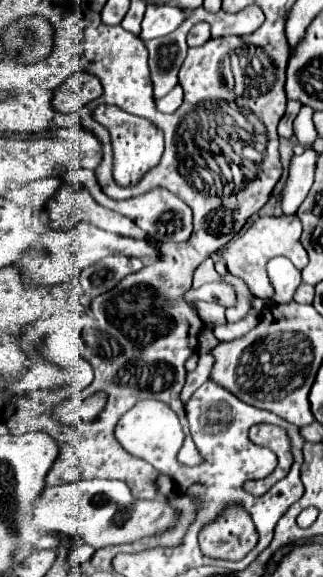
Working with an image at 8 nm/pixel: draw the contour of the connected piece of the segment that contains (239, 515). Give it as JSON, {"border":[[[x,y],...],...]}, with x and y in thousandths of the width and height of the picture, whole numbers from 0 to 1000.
{"border":[[[712,875],[681,886],[681,893],[619,920],[613,934],[632,962],[706,972],[749,969],[799,938],[780,899],[743,875]]]}

